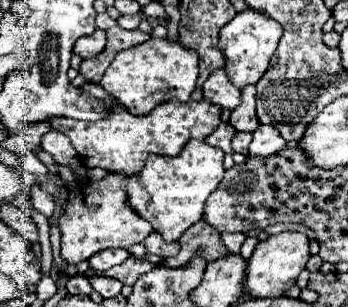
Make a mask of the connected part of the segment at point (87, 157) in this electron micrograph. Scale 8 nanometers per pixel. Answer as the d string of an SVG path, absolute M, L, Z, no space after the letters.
M91 85L91 89L93 87L95 87L93 95L103 97L103 101L111 105L111 113L105 119L101 121L77 121L67 117L51 119L51 129L61 131L71 139L71 145L79 153L83 165L89 169L101 167L109 173L127 173L127 175L139 173L145 165L147 155L155 153L155 155L175 157L181 153L187 141L205 139L221 123L219 119L221 109L215 107L213 103L207 103L205 99L201 101L189 99L187 103L179 103L179 99L171 99L171 103L163 103L155 107L149 115L135 116L127 113L117 103L113 103L109 95L105 95L103 89L99 89L99 85Z

